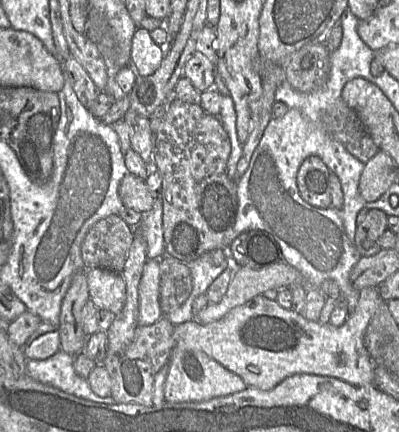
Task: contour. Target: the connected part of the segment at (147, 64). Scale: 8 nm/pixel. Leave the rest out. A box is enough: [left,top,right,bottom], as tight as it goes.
[131,27,166,76]

